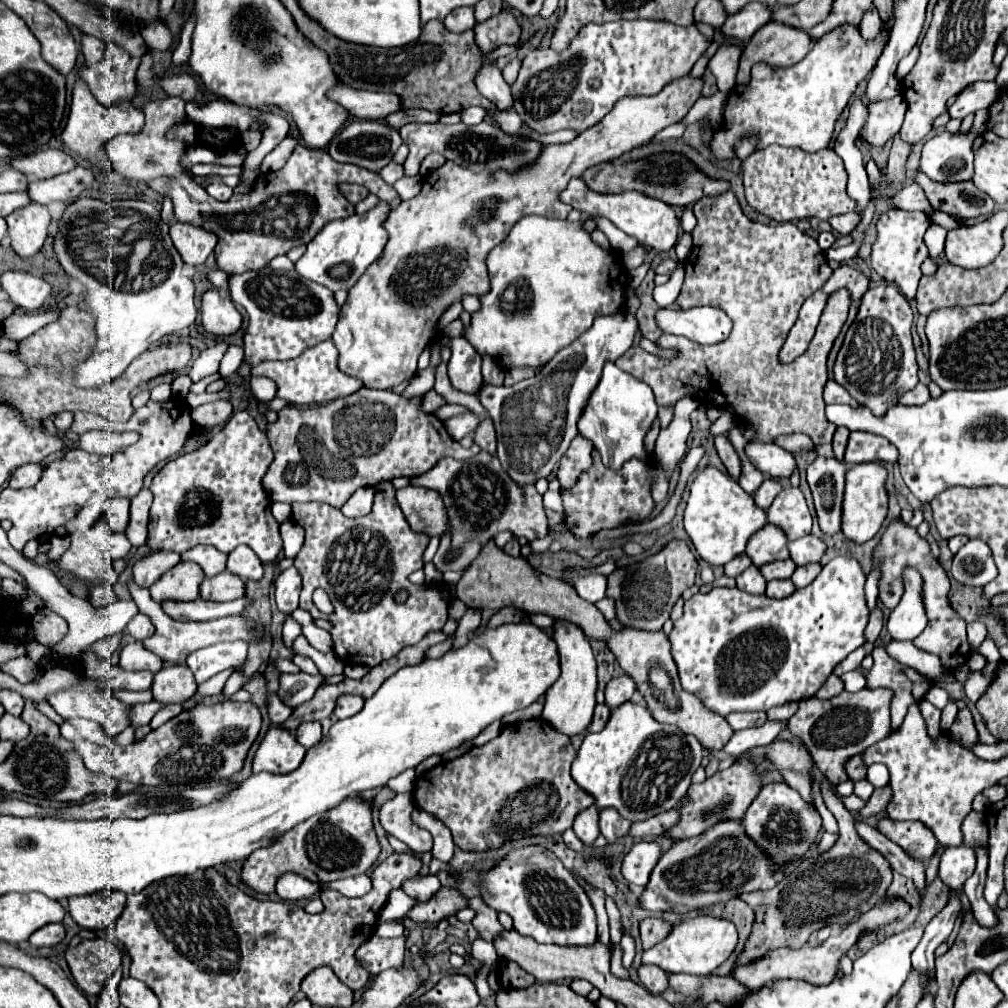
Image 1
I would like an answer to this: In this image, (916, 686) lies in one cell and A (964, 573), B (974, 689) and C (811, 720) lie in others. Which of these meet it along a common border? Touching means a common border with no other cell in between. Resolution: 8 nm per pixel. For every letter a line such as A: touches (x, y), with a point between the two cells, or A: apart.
A: apart
B: apart
C: touches (890, 703)

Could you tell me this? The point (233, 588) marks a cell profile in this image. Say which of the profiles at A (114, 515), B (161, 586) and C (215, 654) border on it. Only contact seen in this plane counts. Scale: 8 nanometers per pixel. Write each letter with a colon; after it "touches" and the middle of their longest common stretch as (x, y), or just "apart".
A: apart
B: touches (199, 586)
C: apart

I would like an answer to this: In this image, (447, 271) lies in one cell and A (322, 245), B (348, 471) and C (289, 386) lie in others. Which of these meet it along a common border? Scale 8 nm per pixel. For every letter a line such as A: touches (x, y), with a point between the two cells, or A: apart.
A: touches (378, 255)
B: touches (376, 388)
C: touches (344, 371)

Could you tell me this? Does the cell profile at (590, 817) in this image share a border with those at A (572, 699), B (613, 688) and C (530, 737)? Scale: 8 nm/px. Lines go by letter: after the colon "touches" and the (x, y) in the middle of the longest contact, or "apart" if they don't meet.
A: apart
B: apart
C: touches (578, 813)

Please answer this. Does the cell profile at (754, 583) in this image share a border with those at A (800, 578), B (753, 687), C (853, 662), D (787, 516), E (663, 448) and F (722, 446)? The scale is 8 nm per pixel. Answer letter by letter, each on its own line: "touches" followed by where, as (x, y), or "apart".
A: apart
B: touches (749, 593)
C: apart
D: apart
E: apart
F: apart

